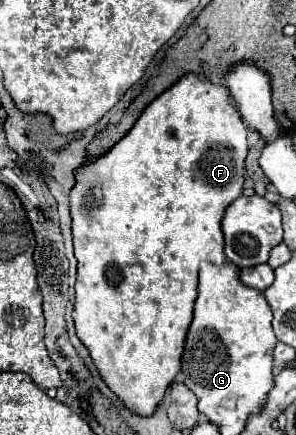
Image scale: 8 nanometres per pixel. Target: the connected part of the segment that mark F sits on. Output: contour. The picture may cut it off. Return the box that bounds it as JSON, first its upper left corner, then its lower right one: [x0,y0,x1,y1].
[71,73,247,417]

